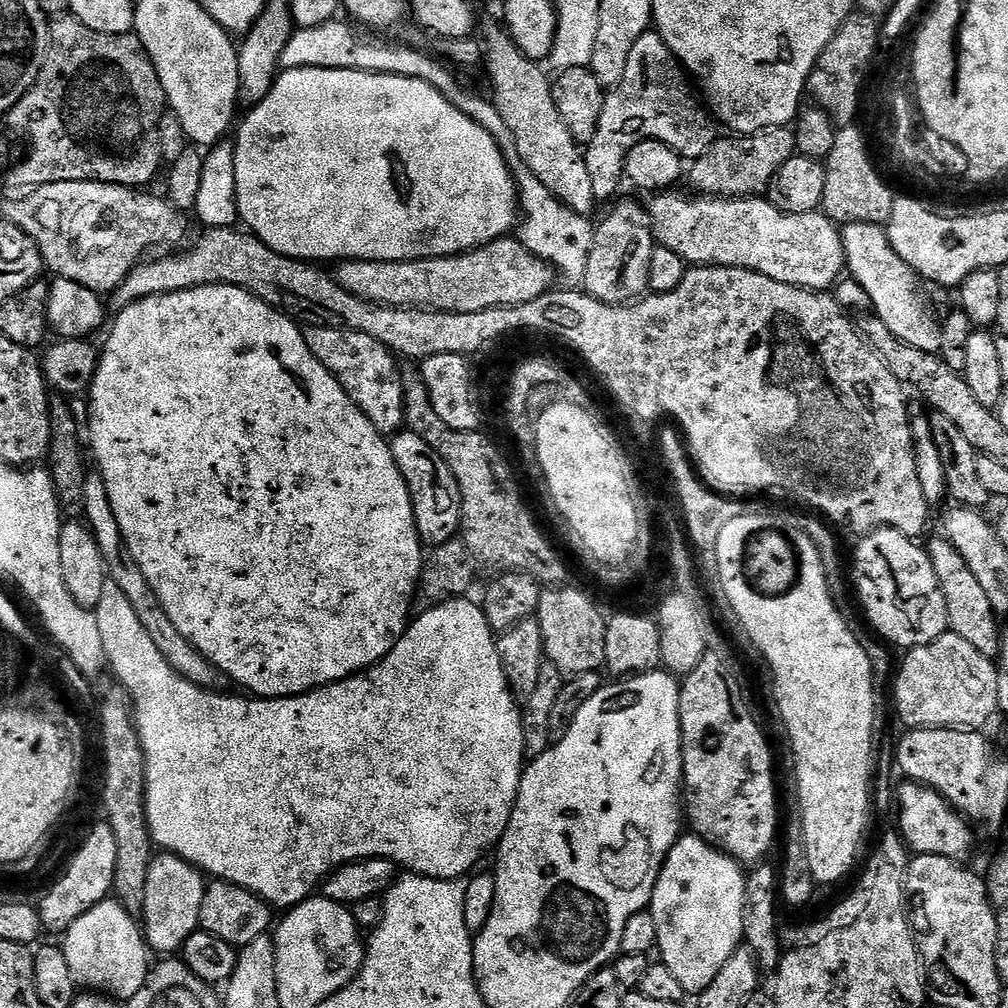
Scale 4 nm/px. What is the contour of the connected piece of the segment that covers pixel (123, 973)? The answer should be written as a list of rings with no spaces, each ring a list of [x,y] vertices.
[[[109,898],[94,905],[86,914],[82,914],[82,918],[78,918],[78,922],[71,924],[67,932],[63,933],[62,947],[66,954],[66,962],[70,962],[70,974],[74,974],[81,989],[92,994],[103,994],[117,1002],[130,1001],[134,994],[138,994],[138,990],[142,990],[150,971],[150,949],[144,942],[132,944],[132,924],[134,920],[128,915],[128,911],[115,899]]]

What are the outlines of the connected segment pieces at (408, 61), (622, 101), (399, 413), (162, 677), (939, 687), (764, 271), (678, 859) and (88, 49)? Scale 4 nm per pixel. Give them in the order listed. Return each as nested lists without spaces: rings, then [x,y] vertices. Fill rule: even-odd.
[[[335,20],[320,27],[297,29],[291,36],[286,49],[280,55],[280,65],[290,69],[354,69],[359,72],[386,73],[388,76],[416,78],[440,93],[443,98],[464,113],[480,128],[486,130],[500,150],[505,163],[515,178],[517,201],[521,212],[518,239],[536,257],[542,258],[558,271],[558,280],[563,287],[574,290],[583,285],[586,265],[589,262],[590,246],[593,245],[595,227],[584,216],[570,210],[560,200],[554,198],[546,186],[530,172],[518,155],[514,132],[508,129],[496,105],[487,97],[470,94],[469,90],[454,79],[452,71],[441,61],[410,48],[396,46],[376,46],[362,40],[351,28]]]
[[[650,30],[634,42],[622,82],[604,97],[598,130],[586,145],[584,161],[590,170],[590,183],[597,201],[611,201],[622,185],[624,159],[628,151],[643,140],[657,140],[674,150],[685,161],[697,160],[718,139],[718,124],[709,109],[692,93],[693,85],[680,59],[666,46],[660,33]],[[696,96],[697,100],[696,101]],[[700,104],[701,105],[700,105]]]
[[[308,326],[303,329],[303,333],[306,346],[310,346],[310,354],[314,354],[314,358],[318,358],[318,362],[322,362],[322,366],[326,366],[326,370],[330,370],[330,374],[334,374],[334,378],[342,386],[344,393],[357,404],[362,410],[362,414],[366,414],[366,418],[370,418],[374,430],[378,430],[380,435],[385,438],[391,438],[405,427],[402,372],[396,369],[397,357],[387,344],[370,338],[370,334],[362,334],[345,328]]]
[[[108,579],[106,582],[106,590],[102,590],[102,599],[94,611],[98,634],[102,634],[107,667],[110,672],[112,668],[116,675],[113,677],[128,691],[128,698],[132,701],[136,733],[144,751],[144,805],[152,843],[157,849],[182,858],[187,864],[193,864],[205,877],[237,884],[261,896],[273,909],[287,910],[313,895],[325,879],[343,864],[353,864],[355,860],[372,860],[377,856],[391,860],[401,869],[418,876],[429,876],[435,880],[458,880],[467,877],[473,871],[471,868],[488,851],[489,855],[503,838],[526,767],[521,709],[508,688],[508,679],[496,649],[497,637],[486,622],[483,607],[477,601],[475,604],[472,598],[442,602],[419,613],[409,623],[408,629],[390,650],[390,654],[386,654],[386,658],[382,658],[373,668],[315,688],[313,692],[284,696],[281,700],[243,700],[240,696],[219,696],[219,691],[186,682],[158,654],[158,648],[154,642],[150,642],[150,634],[142,630],[142,622],[138,622],[134,606],[130,606],[126,594],[118,590],[113,580]]]
[[[951,630],[926,646],[909,648],[903,653],[900,673],[896,676],[896,712],[905,729],[962,728],[980,730],[984,723],[998,712],[998,674],[996,664],[989,657],[978,654],[970,642],[958,638]]]
[[[665,190],[651,197],[652,201],[647,201],[646,207],[648,216],[652,220],[652,235],[656,237],[657,245],[682,258],[690,266],[726,266],[727,268],[749,268],[751,272],[762,274],[766,278],[774,278],[774,282],[786,282],[795,288],[809,288],[812,292],[822,292],[831,289],[831,284],[839,278],[840,272],[845,271],[844,262],[844,242],[837,225],[824,215],[823,211],[817,210],[810,214],[786,214],[782,210],[775,208],[766,198],[717,198],[715,196],[705,196],[703,194],[691,194],[683,196],[680,190]]]
[[[695,834],[681,835],[670,850],[654,886],[650,911],[654,926],[658,926],[659,959],[686,994],[706,990],[730,954],[741,947],[745,879],[741,865]]]
[[[71,14],[55,17],[48,26],[48,45],[34,86],[9,110],[7,131],[20,132],[28,143],[28,157],[17,163],[6,179],[12,188],[31,190],[50,182],[93,180],[143,189],[162,168],[158,150],[158,118],[166,110],[166,97],[158,70],[150,62],[142,42],[132,32],[98,34]]]

